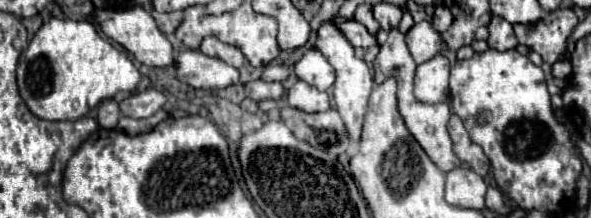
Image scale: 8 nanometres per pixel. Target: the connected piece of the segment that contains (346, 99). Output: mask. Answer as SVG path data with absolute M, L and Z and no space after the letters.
M323 22L317 30L317 42L315 48L329 60L329 64L335 68L337 80L333 84L333 100L335 100L335 108L339 110L347 134L353 140L359 140L361 136L361 126L363 126L363 116L367 112L367 102L369 102L369 94L373 90L373 76L369 66L355 56L355 48L349 44L349 40L345 38L345 34L339 30L339 26L335 22Z

